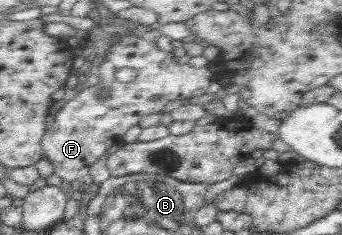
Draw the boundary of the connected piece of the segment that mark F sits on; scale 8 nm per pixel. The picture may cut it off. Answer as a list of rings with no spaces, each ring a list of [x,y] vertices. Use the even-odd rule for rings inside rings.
[[[124,36],[108,52],[100,66],[100,82],[84,92],[78,92],[74,100],[68,100],[64,106],[54,109],[54,122],[47,126],[41,138],[41,147],[54,167],[54,172],[68,182],[73,190],[86,192],[93,184],[90,168],[105,155],[106,150],[116,142],[122,142],[116,136],[124,136],[126,131],[137,125],[140,118],[160,113],[170,100],[184,100],[206,93],[214,74],[205,65],[180,63],[174,54],[166,54],[136,36]],[[122,68],[136,70],[137,76],[129,82],[121,83],[114,74]]]

